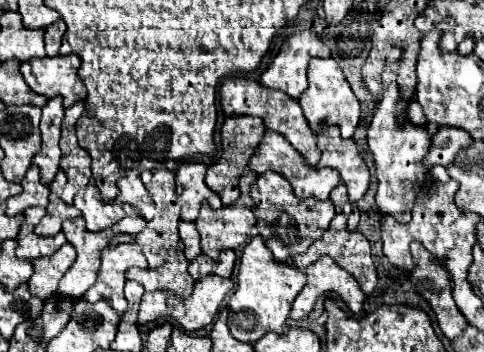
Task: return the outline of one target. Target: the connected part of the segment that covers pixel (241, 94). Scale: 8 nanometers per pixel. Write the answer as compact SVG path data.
M232 76L226 78L222 88L220 88L220 104L226 116L232 114L246 114L246 116L260 116L266 124L268 130L280 132L288 138L288 142L306 158L310 166L316 166L320 160L320 148L316 144L316 134L310 130L310 124L304 120L304 112L298 104L298 100L292 100L288 94L264 88L258 80L242 78L242 76Z

